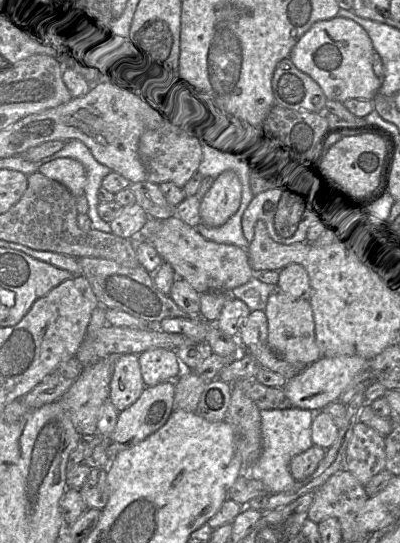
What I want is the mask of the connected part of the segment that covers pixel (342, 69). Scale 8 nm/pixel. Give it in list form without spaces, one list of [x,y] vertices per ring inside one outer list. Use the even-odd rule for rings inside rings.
[[[337,16],[315,22],[295,44],[289,59],[318,83],[327,100],[343,103],[348,99],[373,100],[379,93],[381,80],[372,67],[374,52],[363,27],[351,19]]]

